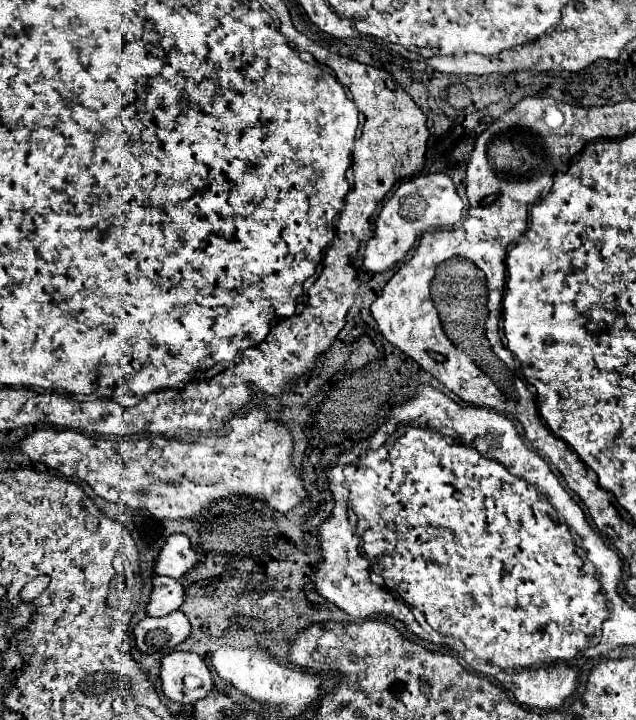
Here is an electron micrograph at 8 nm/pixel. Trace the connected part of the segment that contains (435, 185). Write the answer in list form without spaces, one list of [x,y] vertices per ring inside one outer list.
[[[432,173],[402,181],[394,195],[384,203],[376,219],[376,235],[368,241],[364,253],[364,267],[370,271],[386,271],[398,263],[414,245],[420,231],[432,231],[436,227],[456,225],[462,219],[464,203],[456,193],[454,181],[444,173]]]

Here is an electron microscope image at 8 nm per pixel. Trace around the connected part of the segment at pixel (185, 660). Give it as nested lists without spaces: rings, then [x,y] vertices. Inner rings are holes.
[[[190,651],[168,653],[162,659],[160,679],[162,679],[164,695],[176,703],[196,703],[198,699],[206,697],[208,691],[212,691],[212,687],[214,687],[210,669],[196,653],[190,653]],[[188,675],[196,677],[200,681],[200,687],[186,689],[184,677],[188,677]]]

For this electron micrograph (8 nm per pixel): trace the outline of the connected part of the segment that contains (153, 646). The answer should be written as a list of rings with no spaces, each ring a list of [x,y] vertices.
[[[182,611],[166,617],[144,617],[134,627],[136,647],[142,653],[166,653],[190,637],[190,621]]]

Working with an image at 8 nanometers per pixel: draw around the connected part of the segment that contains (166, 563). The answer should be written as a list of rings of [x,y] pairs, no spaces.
[[[170,535],[156,561],[156,575],[180,579],[198,565],[198,553],[188,535]]]

